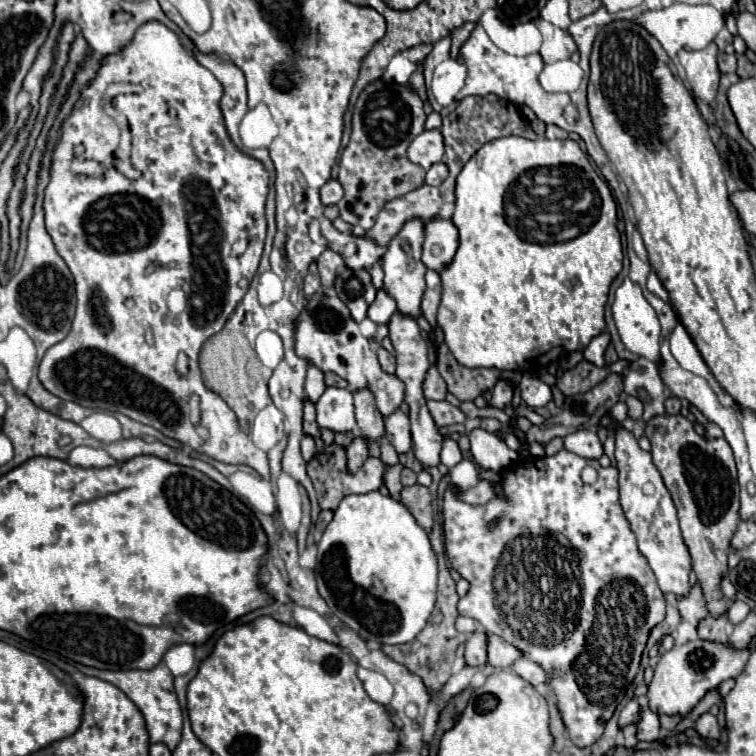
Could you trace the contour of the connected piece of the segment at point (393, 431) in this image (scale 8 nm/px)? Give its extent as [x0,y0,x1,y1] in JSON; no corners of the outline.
[385,408,413,454]

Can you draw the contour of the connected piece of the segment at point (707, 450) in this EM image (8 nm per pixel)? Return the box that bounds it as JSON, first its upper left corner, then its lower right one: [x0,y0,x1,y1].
[645,416,739,618]

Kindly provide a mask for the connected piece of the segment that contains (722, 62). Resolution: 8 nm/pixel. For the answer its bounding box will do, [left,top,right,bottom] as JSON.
[719,52,737,72]

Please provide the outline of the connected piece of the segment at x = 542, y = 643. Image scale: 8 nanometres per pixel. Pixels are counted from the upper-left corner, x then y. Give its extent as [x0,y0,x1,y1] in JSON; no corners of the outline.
[443,450,665,748]

